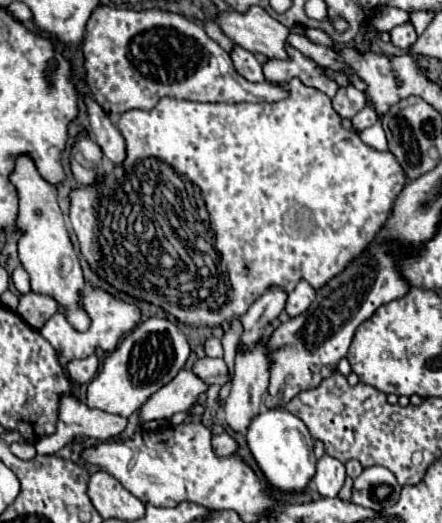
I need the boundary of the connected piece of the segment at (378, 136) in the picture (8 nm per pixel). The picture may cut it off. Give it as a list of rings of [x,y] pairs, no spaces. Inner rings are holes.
[[[382,115],[378,117],[374,126],[360,133],[360,138],[364,143],[378,151],[388,150],[386,134],[382,128]]]

